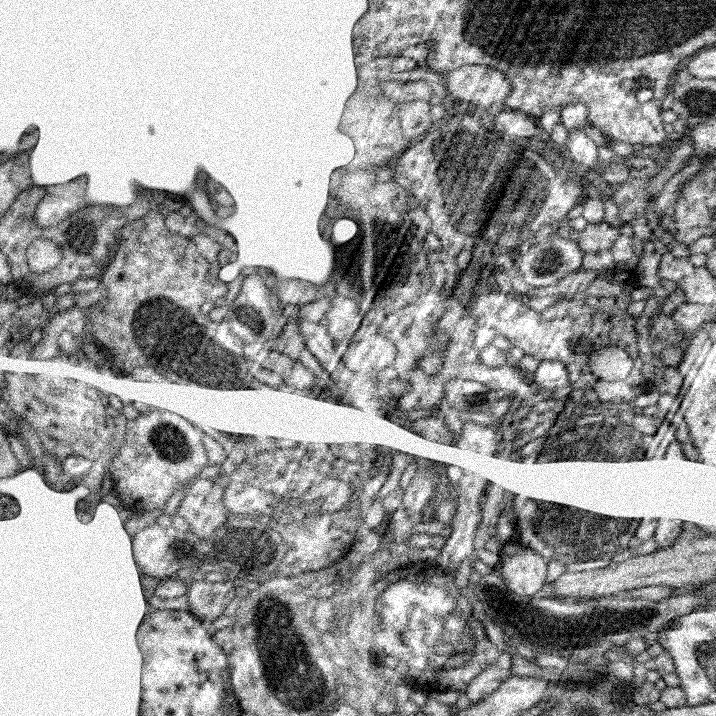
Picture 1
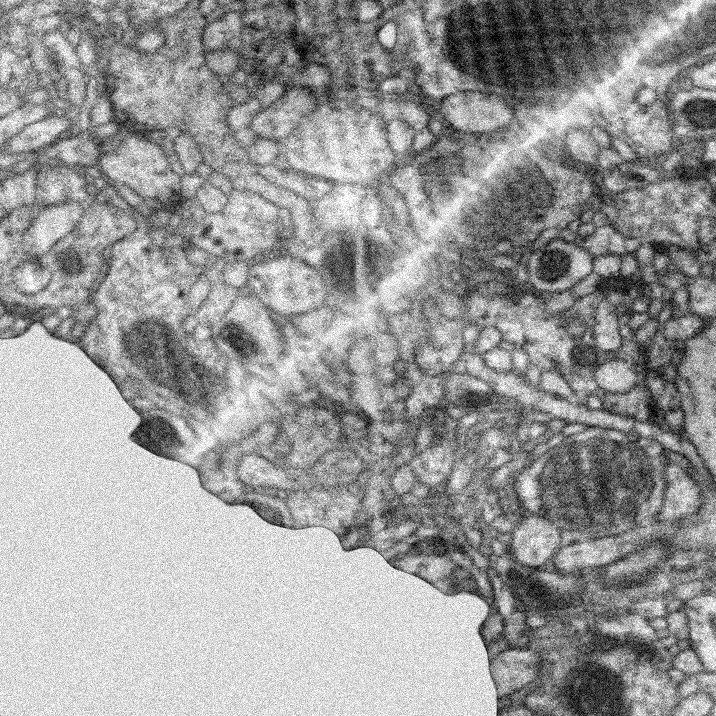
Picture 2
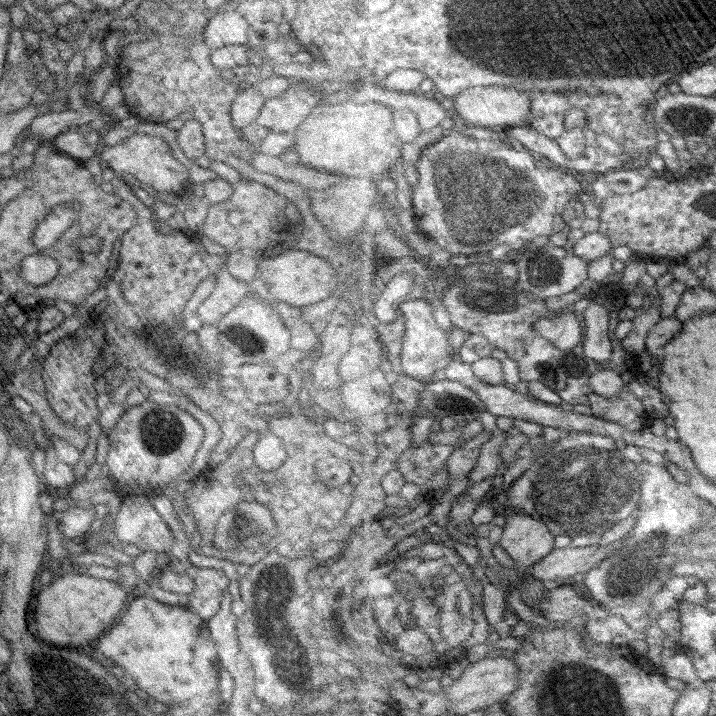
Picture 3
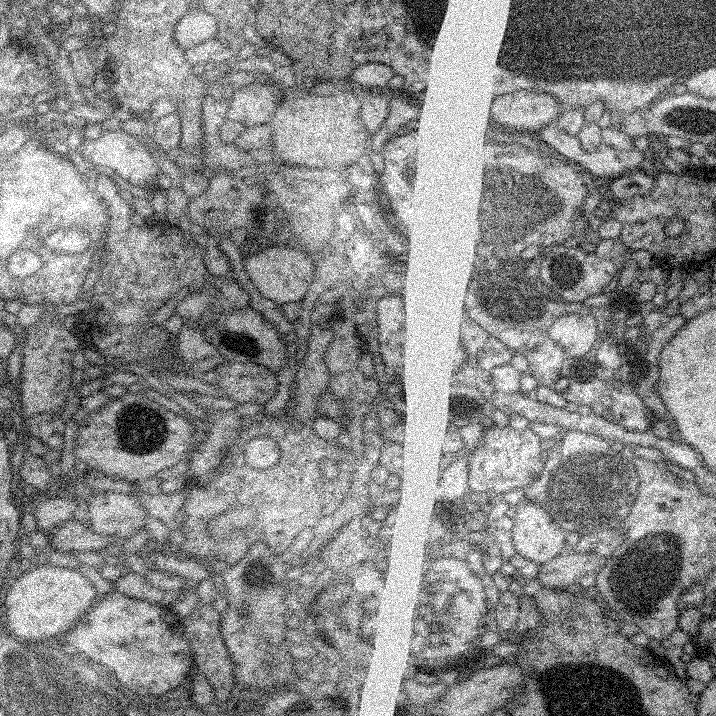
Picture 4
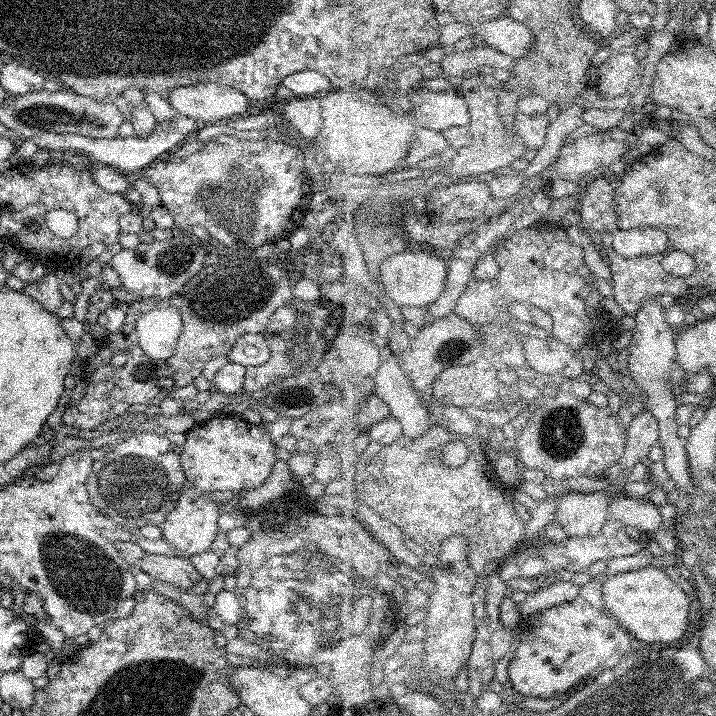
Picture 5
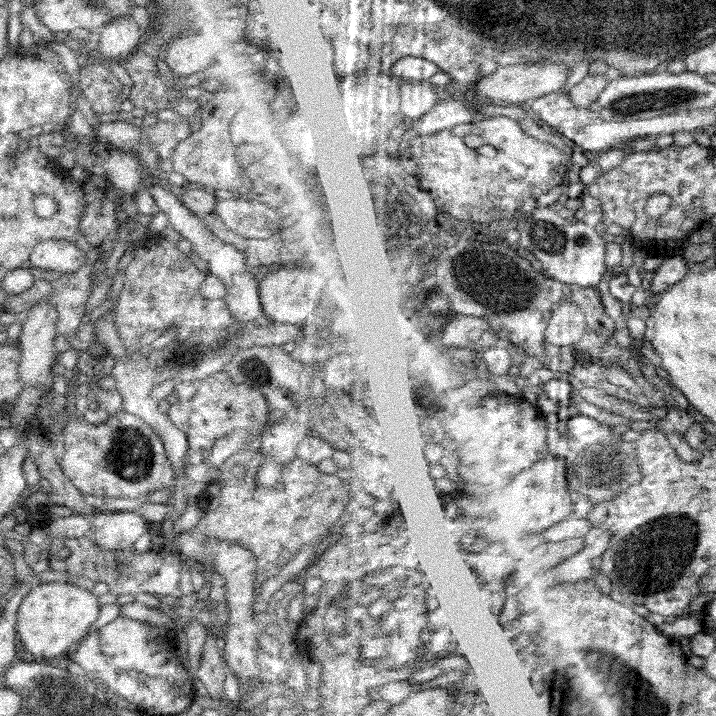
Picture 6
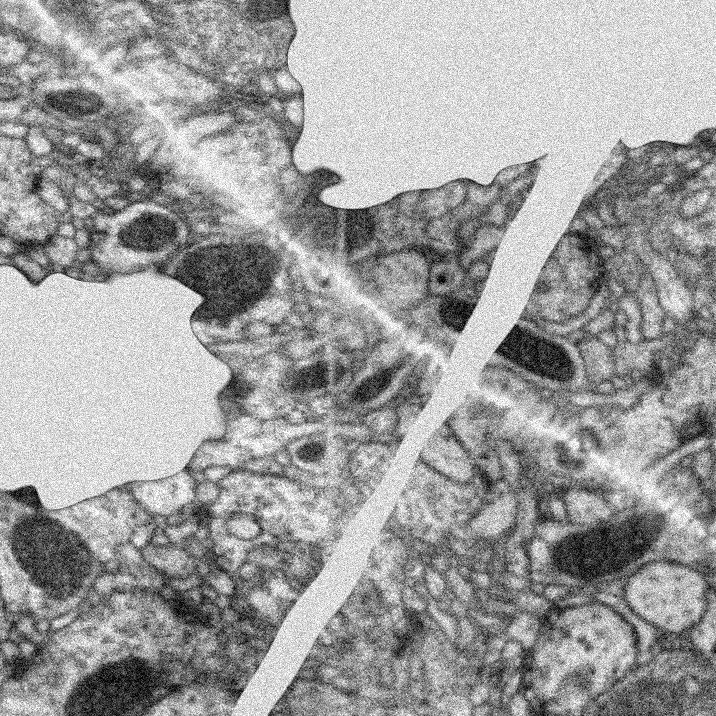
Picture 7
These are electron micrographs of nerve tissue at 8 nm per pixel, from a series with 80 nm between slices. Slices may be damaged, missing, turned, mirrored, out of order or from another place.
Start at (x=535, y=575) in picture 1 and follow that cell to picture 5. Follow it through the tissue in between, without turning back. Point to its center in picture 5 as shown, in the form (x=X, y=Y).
(x=189, y=528)

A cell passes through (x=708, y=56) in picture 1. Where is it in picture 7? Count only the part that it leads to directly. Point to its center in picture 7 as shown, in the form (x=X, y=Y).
(x=6, y=49)

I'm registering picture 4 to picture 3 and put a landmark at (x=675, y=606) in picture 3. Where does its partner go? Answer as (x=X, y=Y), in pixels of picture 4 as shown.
(x=691, y=609)

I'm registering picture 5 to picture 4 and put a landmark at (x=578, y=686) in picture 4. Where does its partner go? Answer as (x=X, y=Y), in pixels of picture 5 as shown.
(x=155, y=682)

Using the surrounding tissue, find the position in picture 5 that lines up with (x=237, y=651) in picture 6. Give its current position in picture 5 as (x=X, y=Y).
(x=460, y=632)

